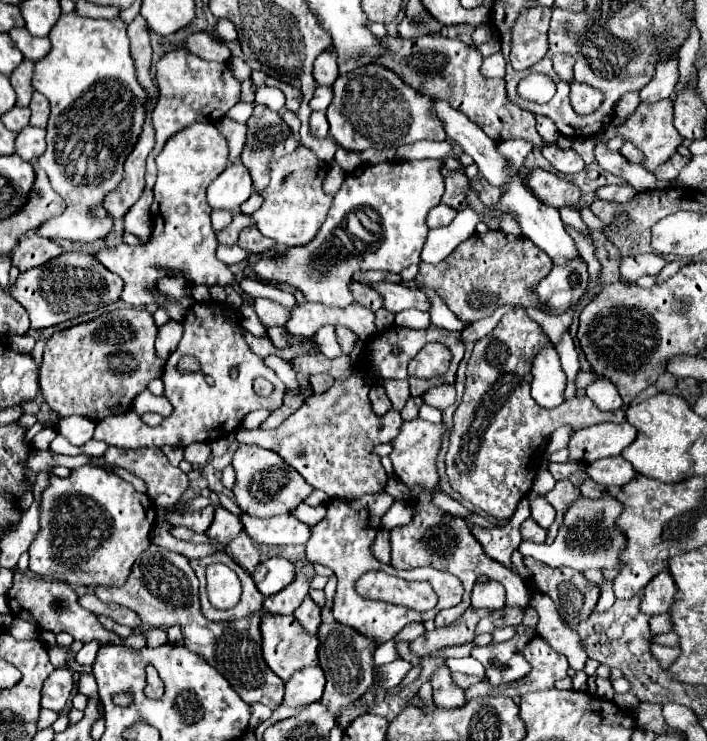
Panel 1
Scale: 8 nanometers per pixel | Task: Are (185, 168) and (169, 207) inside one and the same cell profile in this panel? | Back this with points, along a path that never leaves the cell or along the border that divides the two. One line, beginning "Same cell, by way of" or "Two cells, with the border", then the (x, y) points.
Same cell, by way of (176, 188)

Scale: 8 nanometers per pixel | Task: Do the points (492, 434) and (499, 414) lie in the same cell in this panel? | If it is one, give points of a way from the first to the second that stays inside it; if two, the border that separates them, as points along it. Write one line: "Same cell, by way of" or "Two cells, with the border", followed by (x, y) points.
Same cell, by way of (496, 424)

